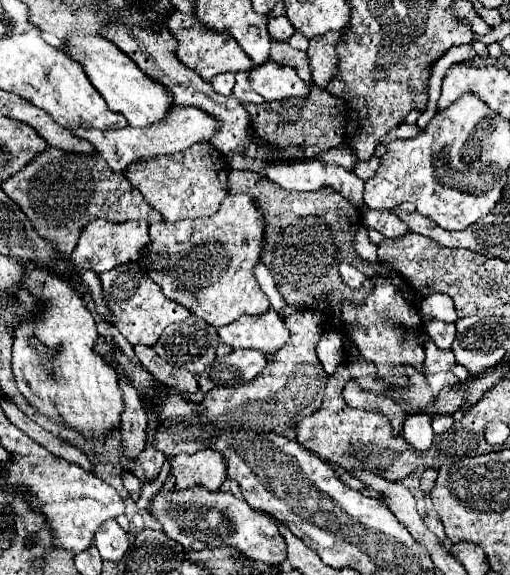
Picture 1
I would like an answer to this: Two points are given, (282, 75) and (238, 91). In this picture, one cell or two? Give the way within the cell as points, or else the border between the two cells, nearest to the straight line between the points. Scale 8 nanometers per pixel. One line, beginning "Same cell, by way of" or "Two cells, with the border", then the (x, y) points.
Two cells, with the border (248, 71), (248, 83), (250, 83), (251, 88), (255, 90), (255, 92), (258, 92), (261, 96), (263, 96), (265, 100)

